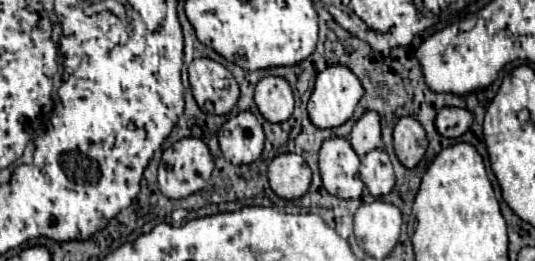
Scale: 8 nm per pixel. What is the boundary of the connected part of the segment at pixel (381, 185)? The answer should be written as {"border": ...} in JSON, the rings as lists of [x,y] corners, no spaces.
{"border":[[[374,149],[362,157],[360,175],[362,175],[364,185],[368,187],[368,191],[374,197],[390,193],[396,183],[396,175],[394,175],[390,157],[384,149]]]}

